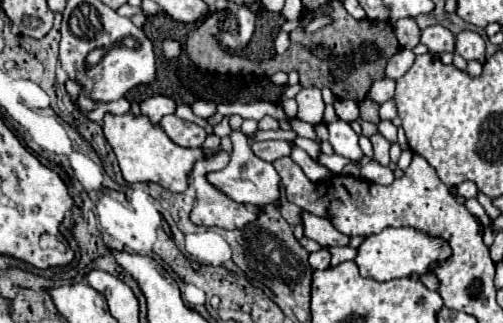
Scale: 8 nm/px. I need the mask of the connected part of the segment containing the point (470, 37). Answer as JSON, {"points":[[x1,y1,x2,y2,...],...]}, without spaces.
{"points":[[461,31,455,37,455,53,459,53,467,61,485,61,485,41,475,31]]}

